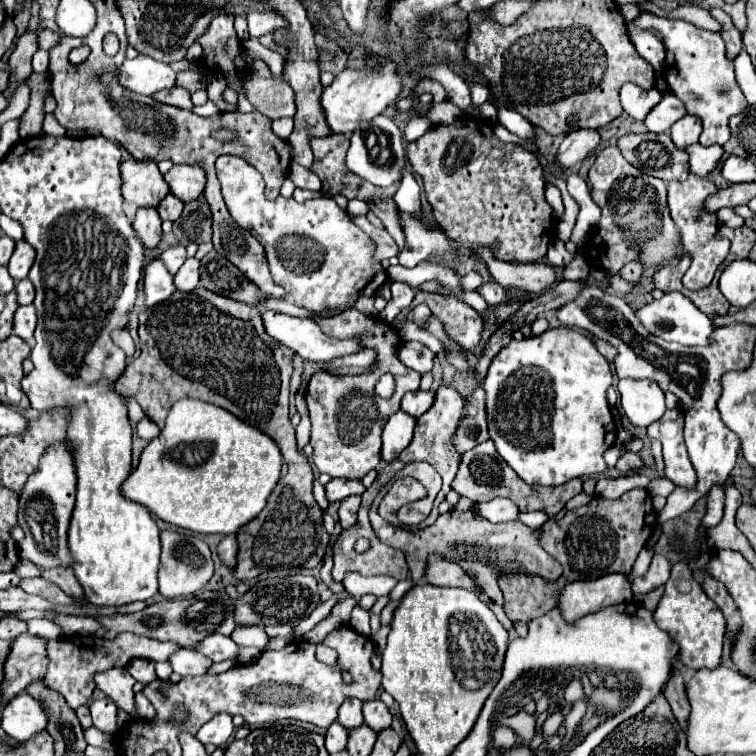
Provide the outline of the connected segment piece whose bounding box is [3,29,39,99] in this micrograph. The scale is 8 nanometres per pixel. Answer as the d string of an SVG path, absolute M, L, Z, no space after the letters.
M37 29L35 31L27 31L19 37L11 57L9 57L9 67L11 67L11 83L9 83L9 89L3 93L7 99L11 97L11 91L21 85L29 75L31 75L31 59L35 55L35 51L39 49L39 43L37 43Z

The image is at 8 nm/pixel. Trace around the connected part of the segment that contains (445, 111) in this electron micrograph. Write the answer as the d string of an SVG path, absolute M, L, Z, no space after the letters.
M445 101L445 103L433 105L431 111L425 113L425 115L427 115L435 125L449 125L449 123L453 123L455 119L463 117L463 111L461 111L457 105L453 105L451 101Z

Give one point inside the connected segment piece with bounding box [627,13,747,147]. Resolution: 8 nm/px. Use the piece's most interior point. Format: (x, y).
(697, 69)

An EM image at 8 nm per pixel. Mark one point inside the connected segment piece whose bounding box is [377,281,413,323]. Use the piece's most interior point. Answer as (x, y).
(402, 295)

